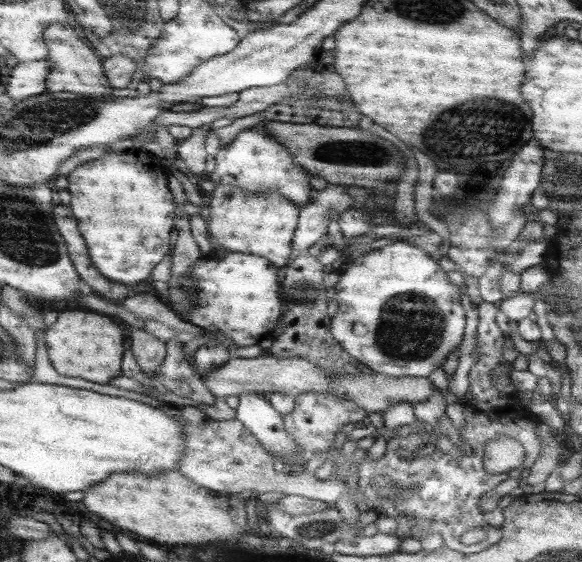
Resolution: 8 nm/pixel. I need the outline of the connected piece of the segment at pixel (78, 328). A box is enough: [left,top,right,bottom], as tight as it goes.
[44,310,126,384]

